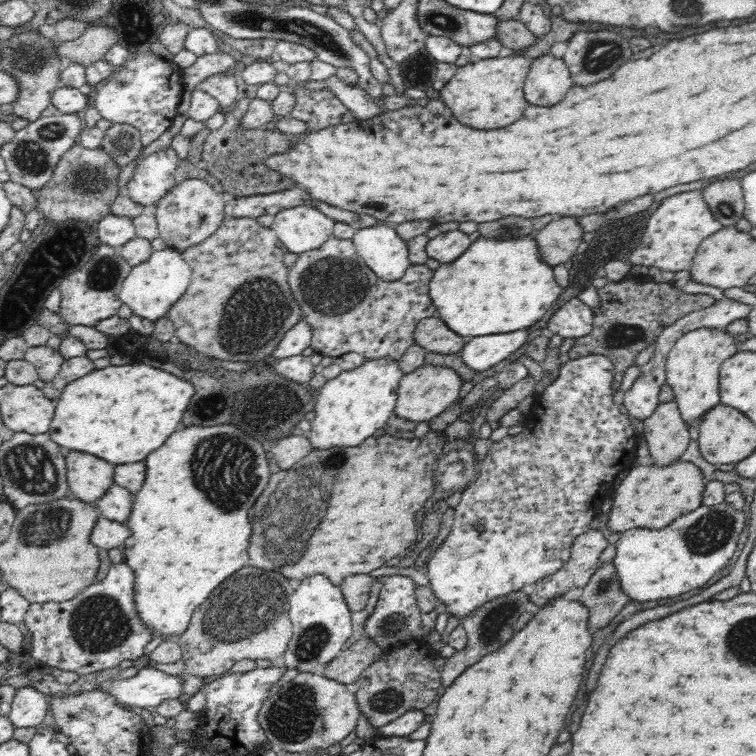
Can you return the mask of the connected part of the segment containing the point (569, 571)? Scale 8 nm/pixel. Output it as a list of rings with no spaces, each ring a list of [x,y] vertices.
[[[596,529],[576,537],[570,559],[558,572],[535,582],[527,590],[528,599],[542,608],[572,588],[584,588],[595,573],[600,554],[608,546],[606,538]]]

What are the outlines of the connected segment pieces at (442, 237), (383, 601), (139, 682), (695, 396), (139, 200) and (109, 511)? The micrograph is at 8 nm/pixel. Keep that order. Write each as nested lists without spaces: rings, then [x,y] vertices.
[[[458,230],[440,233],[428,241],[426,254],[440,264],[448,264],[456,260],[472,243],[466,234]]]
[[[388,576],[383,584],[376,607],[364,623],[364,638],[372,640],[382,650],[398,645],[404,645],[408,641],[418,640],[424,635],[422,630],[421,611],[417,606],[415,596],[416,584],[406,576]]]
[[[152,666],[138,670],[130,678],[109,680],[100,689],[110,693],[126,709],[156,710],[165,700],[177,699],[182,694],[182,681],[178,675],[166,674]]]
[[[692,330],[674,344],[665,364],[665,382],[674,392],[682,420],[686,428],[700,424],[702,417],[712,412],[720,403],[719,377],[722,364],[737,354],[734,338],[723,330]]]
[[[172,148],[137,160],[137,172],[130,177],[124,193],[136,204],[151,212],[176,183],[174,173],[178,157]]]
[[[114,483],[108,492],[96,502],[100,516],[117,523],[124,523],[130,518],[134,493]]]

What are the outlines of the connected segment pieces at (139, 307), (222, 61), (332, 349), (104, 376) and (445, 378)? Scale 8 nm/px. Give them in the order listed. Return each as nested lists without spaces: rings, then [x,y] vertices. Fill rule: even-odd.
[[[170,248],[152,251],[148,260],[132,267],[121,286],[119,298],[132,309],[134,315],[155,323],[158,319],[166,317],[172,305],[187,291],[192,271],[180,251]]]
[[[223,47],[215,53],[199,56],[192,66],[181,69],[185,87],[177,114],[186,114],[190,107],[192,90],[194,90],[196,84],[200,84],[202,80],[206,80],[212,74],[227,72],[234,64],[236,58],[236,54],[232,50]]]
[[[330,236],[317,249],[299,254],[294,266],[289,267],[288,280],[296,302],[303,312],[303,320],[312,327],[312,346],[323,357],[340,358],[356,352],[367,360],[390,360],[399,362],[410,346],[415,344],[413,334],[422,320],[437,316],[436,307],[430,299],[429,284],[433,271],[426,265],[410,265],[400,280],[380,280],[357,253],[353,239]]]
[[[146,359],[136,361],[128,366],[108,366],[95,370],[67,384],[58,399],[48,434],[62,446],[64,451],[78,450],[94,454],[114,466],[138,463],[160,448],[166,438],[176,432],[176,426],[182,420],[182,414],[190,403],[195,389],[192,383],[182,380],[168,372],[156,370],[147,364]]]
[[[425,364],[403,376],[397,390],[397,402],[394,413],[405,421],[422,424],[430,421],[430,418],[438,416],[449,408],[458,399],[460,388],[462,388],[460,376],[450,368],[437,368]]]

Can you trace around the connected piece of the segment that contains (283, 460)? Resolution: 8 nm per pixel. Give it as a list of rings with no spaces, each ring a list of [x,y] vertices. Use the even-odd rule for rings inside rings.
[[[290,434],[287,437],[278,439],[271,448],[274,460],[278,467],[284,471],[295,467],[299,460],[310,455],[311,452],[312,445],[310,445],[310,441],[305,434],[302,436]]]

